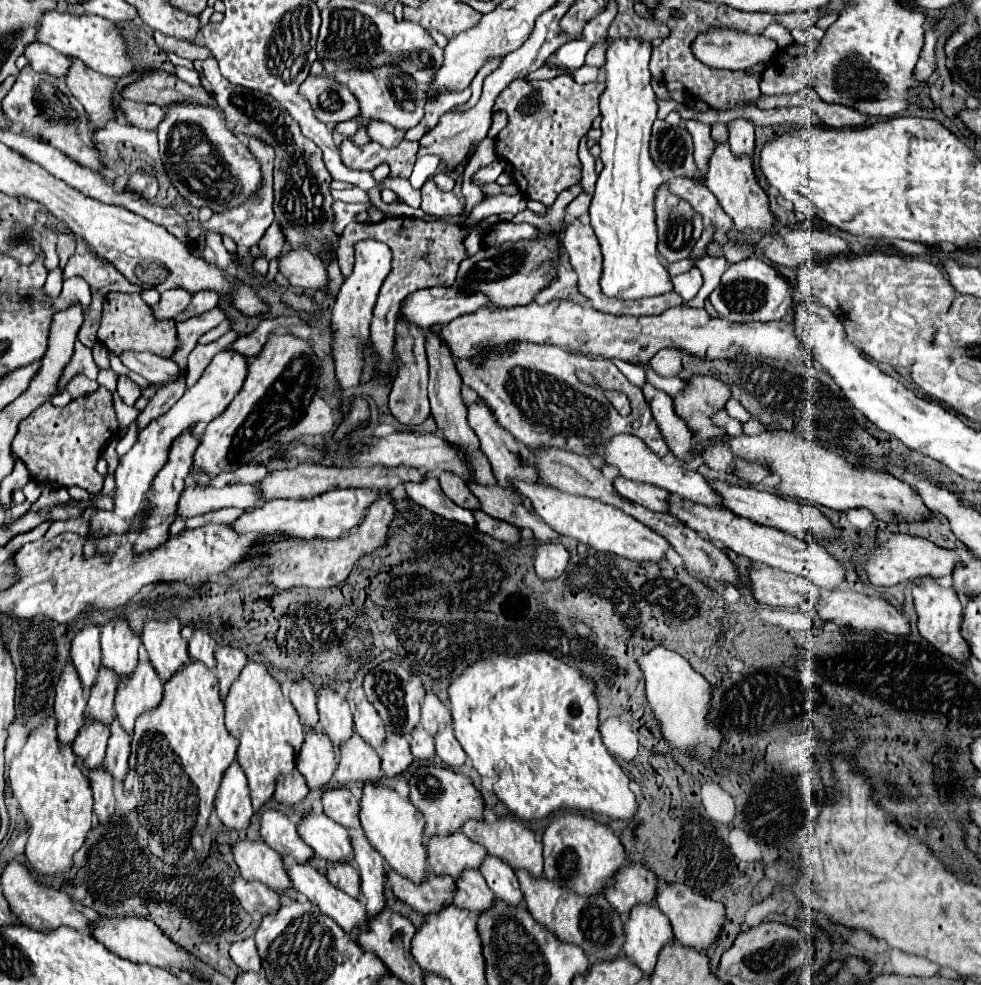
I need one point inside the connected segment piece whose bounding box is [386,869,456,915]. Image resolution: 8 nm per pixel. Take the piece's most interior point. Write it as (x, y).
(429, 897)

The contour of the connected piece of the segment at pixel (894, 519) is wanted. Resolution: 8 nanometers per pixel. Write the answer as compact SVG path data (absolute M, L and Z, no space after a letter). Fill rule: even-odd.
M766 431L752 437L730 437L730 447L736 457L744 457L748 461L764 461L766 465L770 465L772 473L782 479L780 493L786 497L812 499L818 505L836 511L862 507L868 509L876 519L886 523L918 523L932 519L932 511L926 509L920 495L916 495L916 491L908 483L888 473L858 469L830 449L800 439L788 431Z

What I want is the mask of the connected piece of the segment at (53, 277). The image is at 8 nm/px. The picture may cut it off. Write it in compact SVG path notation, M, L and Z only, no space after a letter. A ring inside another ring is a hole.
M56 267L54 271L50 271L48 273L48 279L46 279L46 293L48 295L58 295L58 293L61 293L62 291L62 285L63 285L64 277L62 277L62 267Z

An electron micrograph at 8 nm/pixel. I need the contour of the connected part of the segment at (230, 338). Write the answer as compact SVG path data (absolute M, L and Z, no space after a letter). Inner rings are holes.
M228 331L222 339L210 343L210 345L206 345L206 347L198 345L198 347L192 351L192 355L188 357L188 379L186 379L186 385L192 387L192 385L196 383L196 379L198 379L198 377L204 373L204 369L208 367L210 359L212 359L218 351L222 351L222 349L226 349L230 343L234 343L236 339L238 339L238 335L236 335L234 331Z

